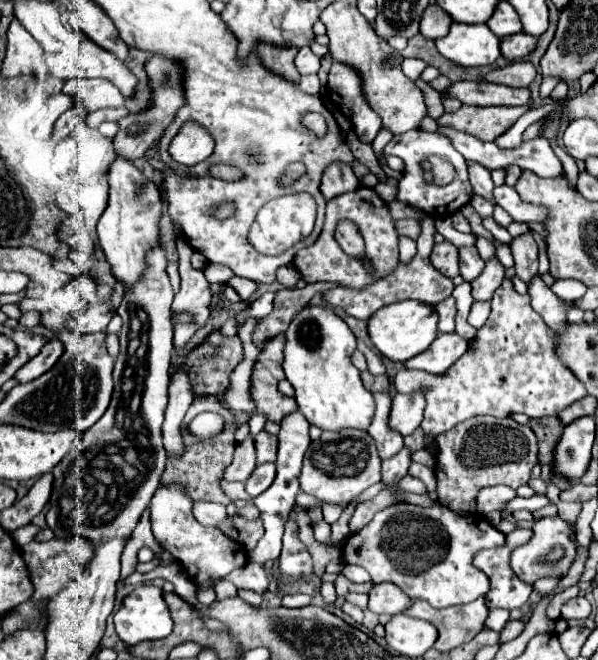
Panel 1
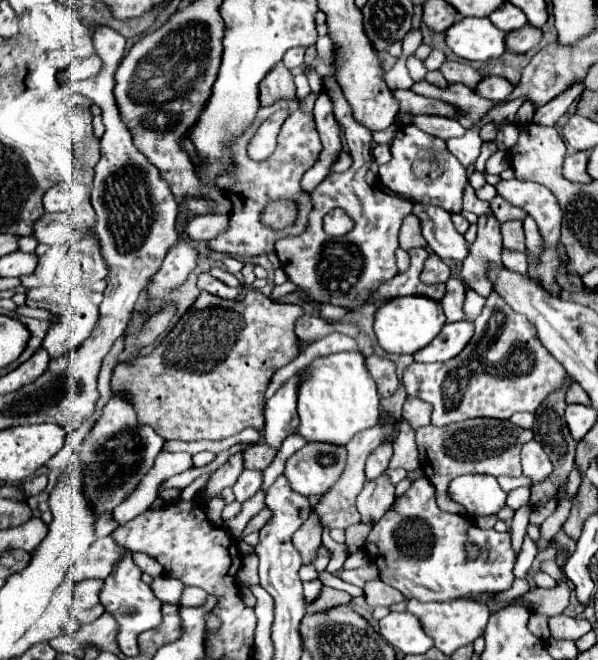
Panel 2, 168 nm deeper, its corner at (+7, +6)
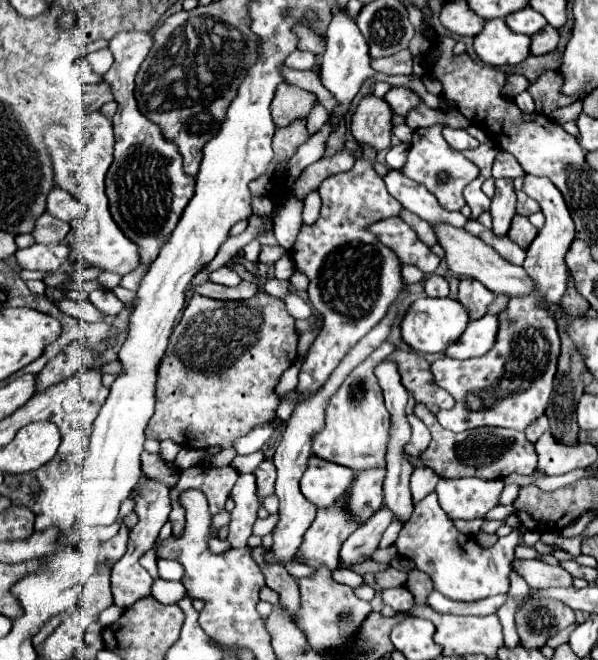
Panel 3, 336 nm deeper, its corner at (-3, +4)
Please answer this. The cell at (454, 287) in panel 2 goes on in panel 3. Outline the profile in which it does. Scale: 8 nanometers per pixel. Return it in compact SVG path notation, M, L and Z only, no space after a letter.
M462 279L460 281L460 293L458 301L468 307L470 319L480 319L486 315L488 305L494 301L494 293L488 291L482 283L476 283L476 279Z

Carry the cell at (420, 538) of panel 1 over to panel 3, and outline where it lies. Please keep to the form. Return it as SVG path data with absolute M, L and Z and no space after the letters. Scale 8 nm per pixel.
M430 493L426 499L416 503L414 515L402 527L396 547L402 557L414 559L416 569L432 577L434 589L440 589L442 595L454 601L480 601L508 591L508 575L512 571L510 563L514 559L516 547L516 529L512 529L510 535L498 539L494 547L482 549L476 541L472 541L472 537L466 537L454 527L454 521L448 519L440 507L436 493Z

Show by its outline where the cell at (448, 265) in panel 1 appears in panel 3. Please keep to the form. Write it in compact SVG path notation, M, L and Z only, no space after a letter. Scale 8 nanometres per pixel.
M430 275L426 279L426 295L428 297L448 297L448 283L440 275Z

